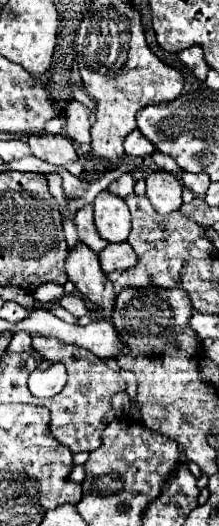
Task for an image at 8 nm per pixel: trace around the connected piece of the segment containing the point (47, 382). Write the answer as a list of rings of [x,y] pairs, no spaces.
[[[57,361],[47,370],[36,368],[31,372],[28,387],[35,397],[53,397],[63,389],[65,381],[65,365]]]

